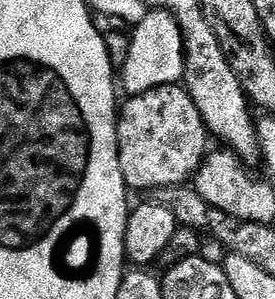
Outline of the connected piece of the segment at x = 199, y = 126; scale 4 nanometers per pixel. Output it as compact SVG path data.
M181 83L165 84L142 92L138 96L130 96L121 105L118 114L118 157L120 170L126 179L127 189L143 188L177 188L185 185L193 177L202 164L208 151L208 133L202 121L200 110L196 110L196 102L186 93Z

